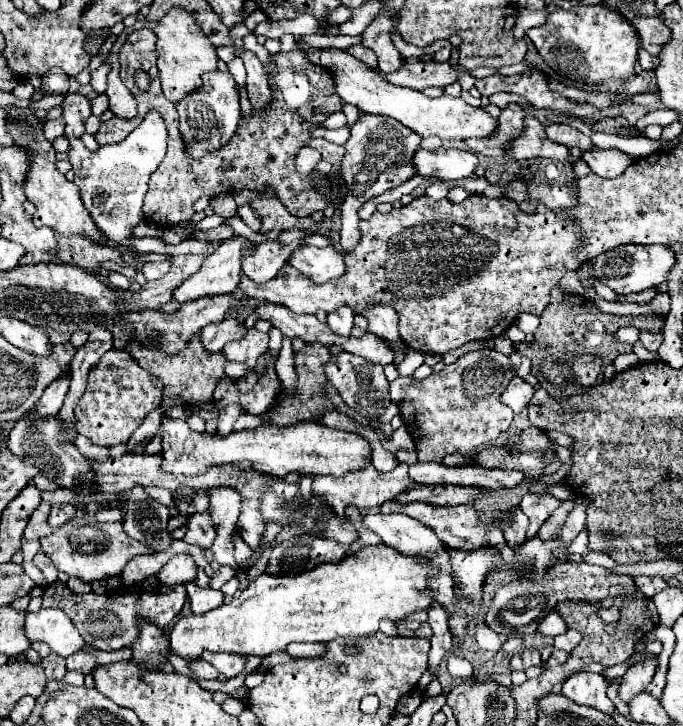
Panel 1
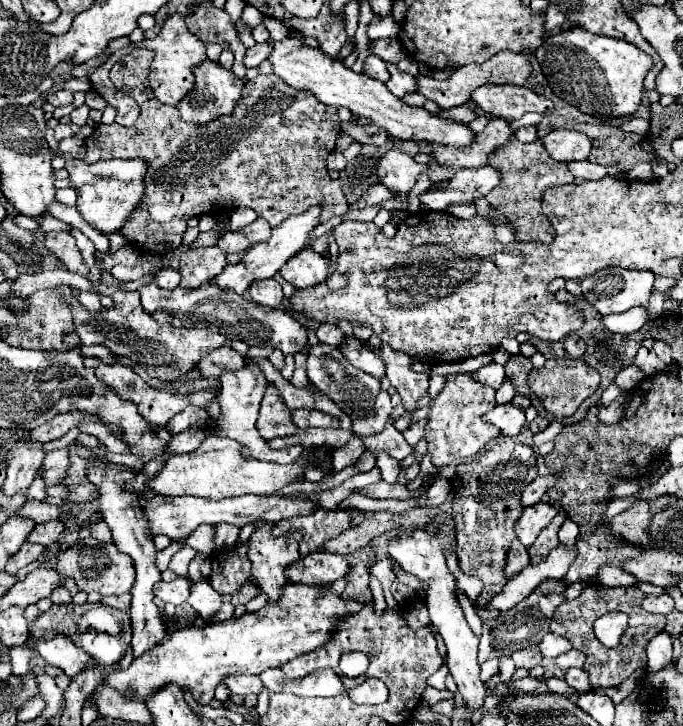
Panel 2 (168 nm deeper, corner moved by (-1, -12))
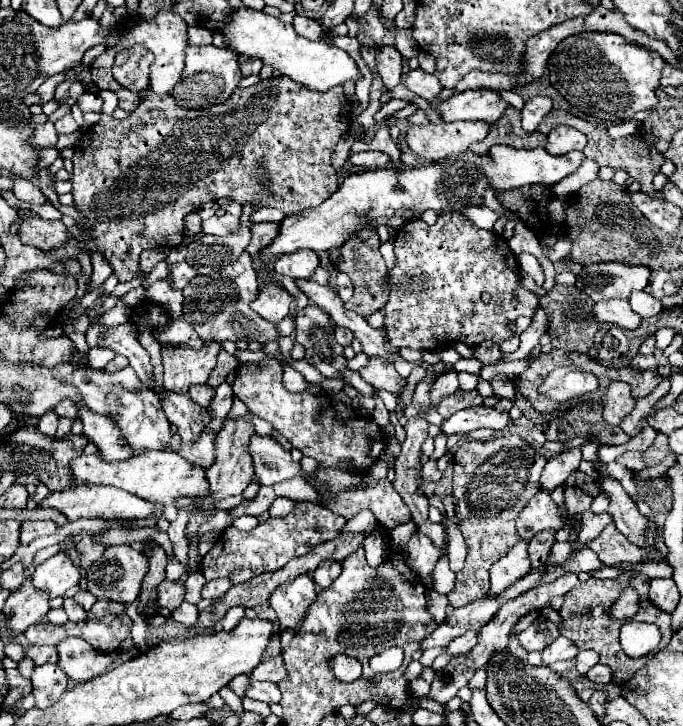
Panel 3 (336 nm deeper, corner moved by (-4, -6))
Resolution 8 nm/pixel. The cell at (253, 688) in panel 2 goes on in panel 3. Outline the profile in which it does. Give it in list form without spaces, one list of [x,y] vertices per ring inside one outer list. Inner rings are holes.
[[[249,680],[249,686],[245,690],[245,696],[261,702],[279,702],[281,700],[281,690],[273,682],[259,682],[259,680]]]

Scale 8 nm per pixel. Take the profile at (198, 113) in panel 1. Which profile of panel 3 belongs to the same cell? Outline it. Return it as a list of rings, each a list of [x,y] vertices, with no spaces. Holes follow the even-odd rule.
[[[189,46],[187,58],[185,58],[183,78],[171,94],[181,106],[201,110],[201,108],[225,102],[231,96],[231,92],[237,88],[241,78],[243,76],[239,74],[237,54],[233,50],[223,50],[217,46]]]

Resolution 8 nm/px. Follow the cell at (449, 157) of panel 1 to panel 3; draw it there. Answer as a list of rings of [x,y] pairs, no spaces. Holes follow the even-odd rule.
[[[367,150],[367,152],[357,152],[357,154],[349,156],[349,162],[365,166],[365,168],[387,168],[391,164],[391,158],[385,152]]]

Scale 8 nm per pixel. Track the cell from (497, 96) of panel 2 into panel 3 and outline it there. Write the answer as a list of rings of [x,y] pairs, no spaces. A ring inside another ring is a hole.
[[[465,90],[453,94],[449,100],[439,104],[443,122],[455,120],[487,120],[497,122],[507,110],[507,102],[501,98],[499,90]]]

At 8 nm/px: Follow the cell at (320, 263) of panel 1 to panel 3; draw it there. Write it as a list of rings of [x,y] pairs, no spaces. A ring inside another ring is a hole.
[[[299,250],[293,254],[285,254],[275,260],[275,272],[281,276],[291,276],[295,280],[311,278],[319,268],[319,256],[313,250]]]

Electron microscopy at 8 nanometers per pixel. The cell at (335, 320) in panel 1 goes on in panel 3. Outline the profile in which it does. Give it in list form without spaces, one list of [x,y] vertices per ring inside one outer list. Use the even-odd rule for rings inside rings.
[[[369,358],[367,366],[359,370],[361,378],[369,382],[375,388],[389,390],[393,394],[399,394],[405,386],[405,378],[401,378],[391,362],[379,362],[379,358]]]

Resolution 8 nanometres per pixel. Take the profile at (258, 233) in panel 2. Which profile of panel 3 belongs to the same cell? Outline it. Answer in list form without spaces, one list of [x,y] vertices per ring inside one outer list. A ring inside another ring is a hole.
[[[223,214],[221,218],[213,216],[213,218],[201,222],[201,232],[205,232],[205,234],[227,236],[227,234],[231,234],[235,230],[239,230],[239,218],[235,218],[231,214]]]

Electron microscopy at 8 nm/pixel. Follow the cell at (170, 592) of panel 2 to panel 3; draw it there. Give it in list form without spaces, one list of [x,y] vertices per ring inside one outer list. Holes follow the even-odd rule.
[[[165,580],[157,588],[157,596],[159,596],[157,600],[159,606],[165,606],[173,612],[185,598],[185,584],[179,580]]]

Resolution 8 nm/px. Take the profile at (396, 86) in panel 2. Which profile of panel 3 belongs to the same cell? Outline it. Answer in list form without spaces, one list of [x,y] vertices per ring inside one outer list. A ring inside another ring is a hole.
[[[421,68],[409,70],[409,72],[403,76],[403,84],[405,84],[411,92],[419,94],[421,98],[425,98],[427,102],[431,102],[431,100],[441,92],[441,88],[443,88],[433,74],[423,72]]]

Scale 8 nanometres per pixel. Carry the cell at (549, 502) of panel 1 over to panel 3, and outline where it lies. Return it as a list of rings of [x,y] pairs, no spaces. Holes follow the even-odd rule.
[[[539,490],[517,516],[517,532],[525,542],[529,542],[537,532],[549,528],[559,530],[561,526],[563,522],[557,516],[557,504],[551,500],[547,490]]]

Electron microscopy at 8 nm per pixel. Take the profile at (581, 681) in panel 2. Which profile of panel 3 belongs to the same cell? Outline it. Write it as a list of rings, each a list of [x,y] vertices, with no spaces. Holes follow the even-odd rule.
[[[595,664],[589,672],[587,672],[587,678],[593,682],[593,684],[609,684],[611,682],[611,668],[609,666],[603,666],[603,664]]]

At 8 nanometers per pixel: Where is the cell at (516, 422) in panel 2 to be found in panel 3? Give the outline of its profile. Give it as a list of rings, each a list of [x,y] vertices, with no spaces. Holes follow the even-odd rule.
[[[477,406],[477,408],[465,408],[453,414],[449,420],[441,424],[441,430],[451,436],[455,432],[469,432],[477,428],[491,428],[491,430],[503,430],[511,426],[513,420],[509,412],[497,412],[495,408]]]

